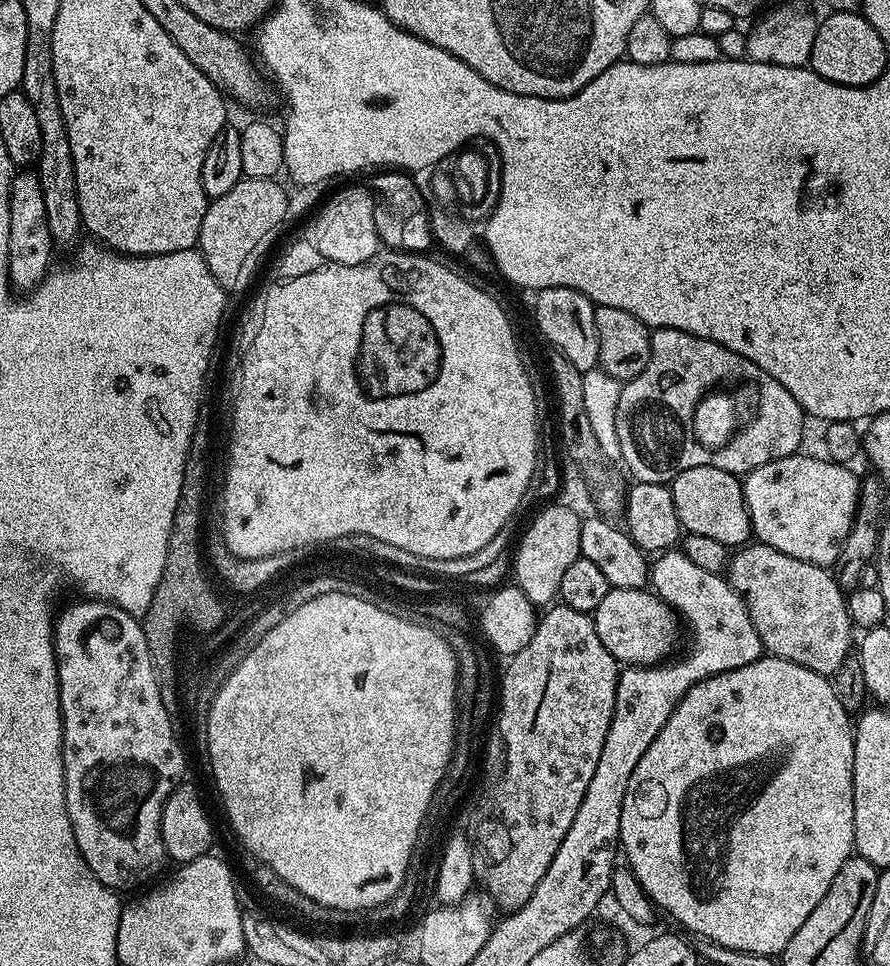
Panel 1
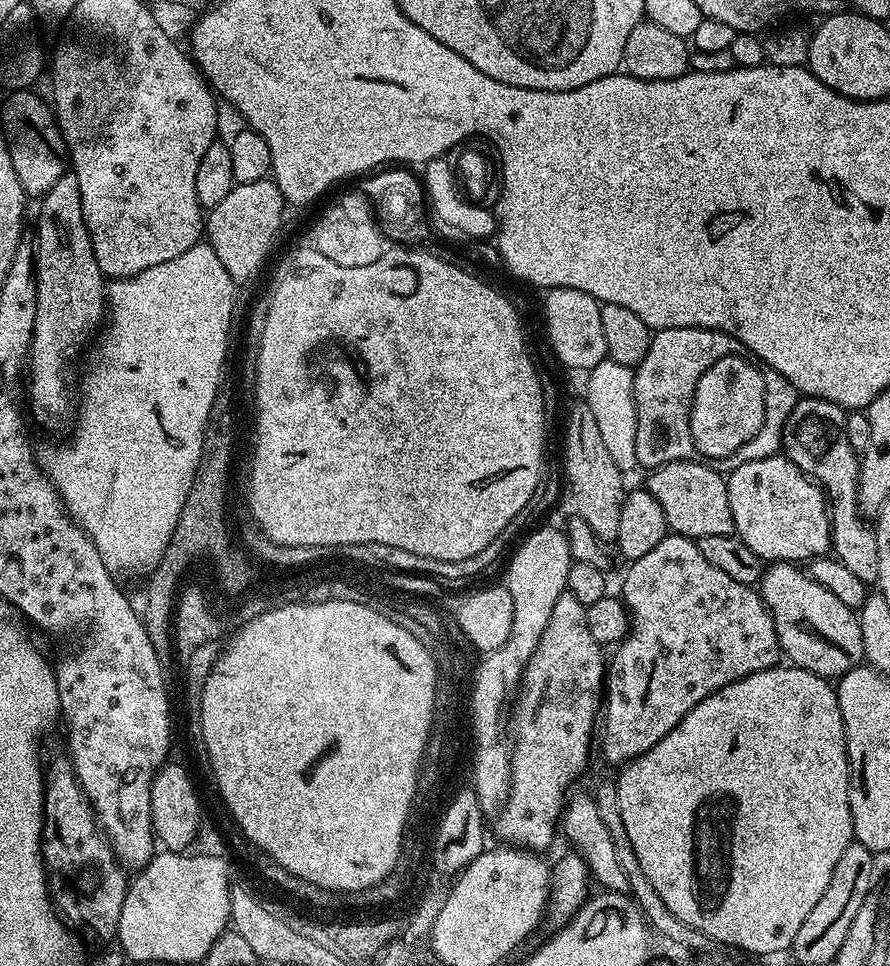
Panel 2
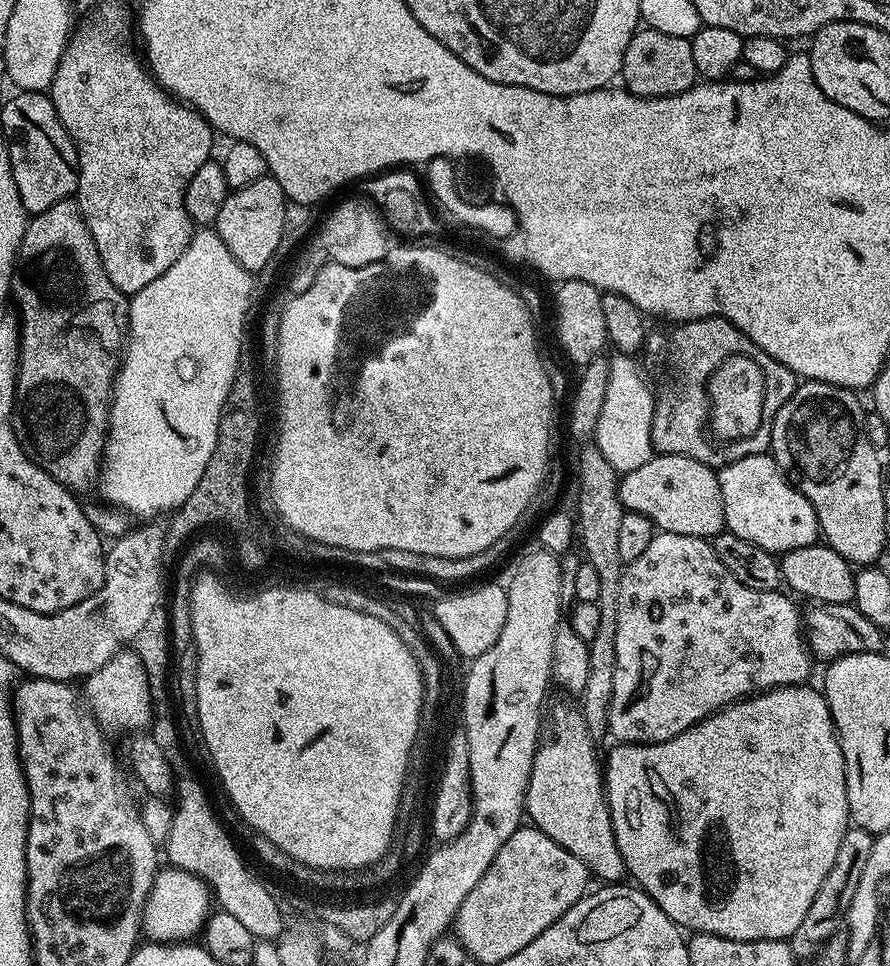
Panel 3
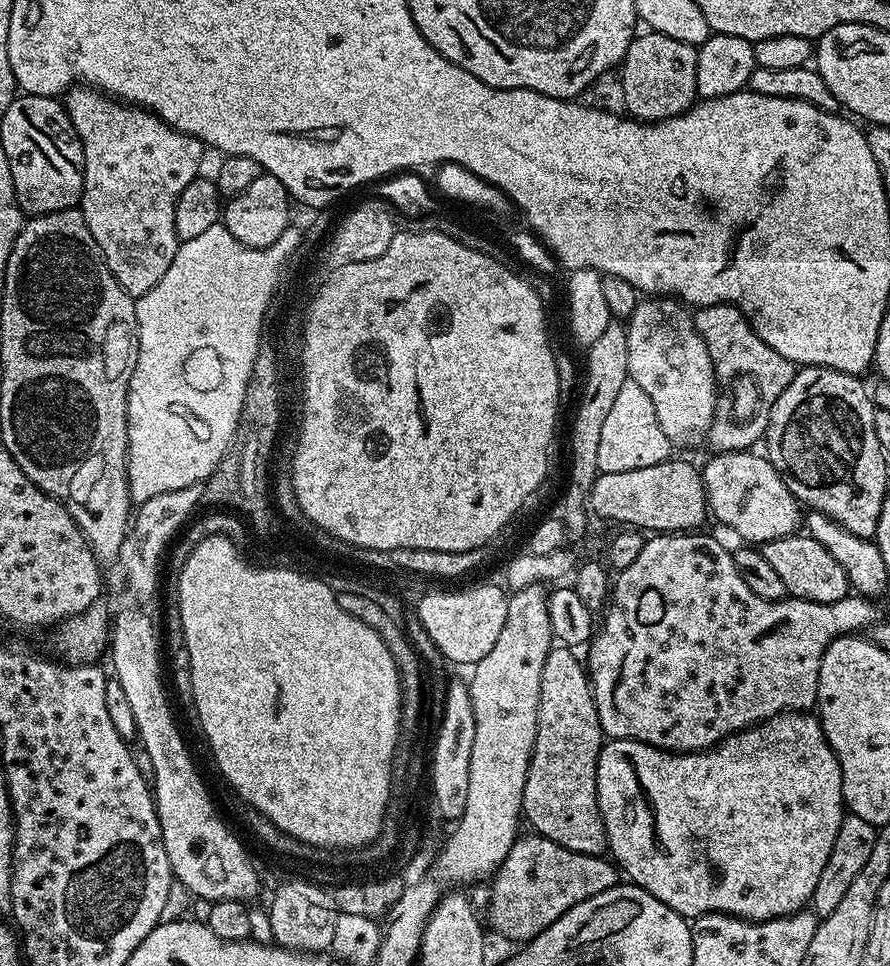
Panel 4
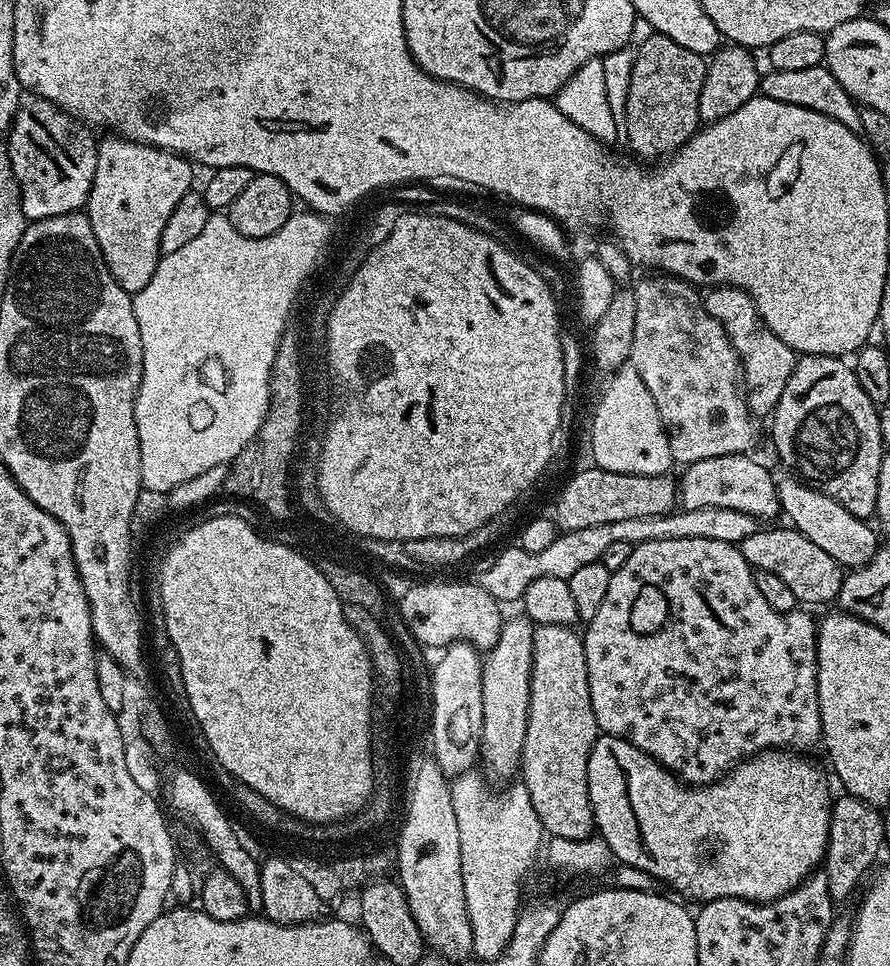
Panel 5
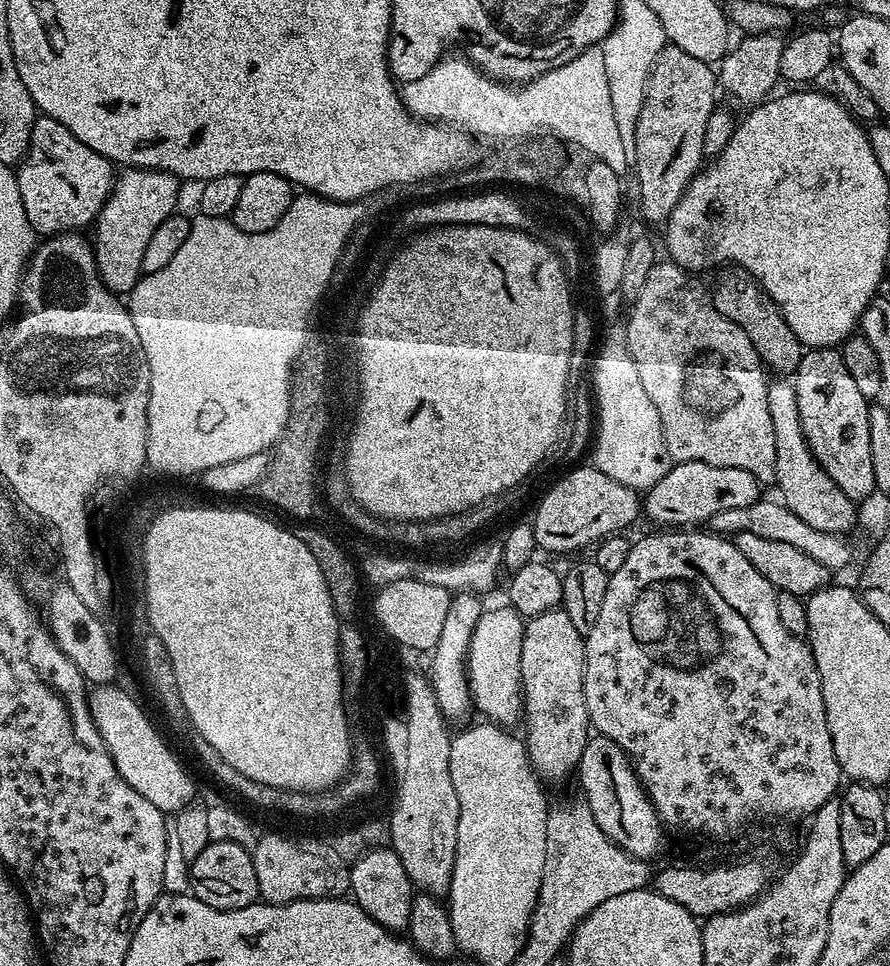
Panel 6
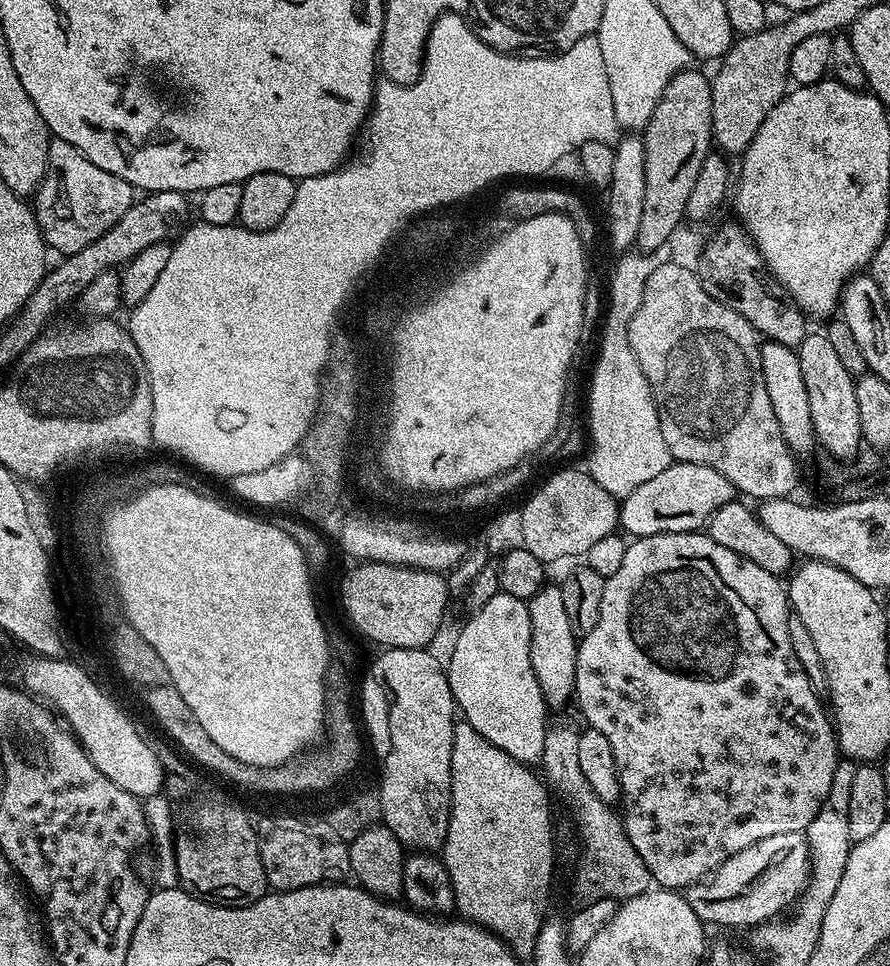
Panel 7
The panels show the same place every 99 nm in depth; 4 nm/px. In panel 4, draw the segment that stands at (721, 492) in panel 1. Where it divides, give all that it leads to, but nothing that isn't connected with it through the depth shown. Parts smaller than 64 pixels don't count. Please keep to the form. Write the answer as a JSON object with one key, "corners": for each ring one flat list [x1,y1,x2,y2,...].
{"corners":[[675,458,663,460,654,466,642,466,642,470,600,472,588,495,588,508,604,520,617,520,620,526,643,530,648,534,684,534,691,529,688,528,691,524,700,524,710,516,701,469,695,468,688,460]]}

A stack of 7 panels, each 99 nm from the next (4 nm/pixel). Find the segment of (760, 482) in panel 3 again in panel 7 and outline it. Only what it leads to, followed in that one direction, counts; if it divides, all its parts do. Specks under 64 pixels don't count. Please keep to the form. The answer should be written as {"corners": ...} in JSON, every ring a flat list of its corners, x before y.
{"corners":[[673,462,666,470,662,470,662,474,650,478,650,482,638,486,638,490,623,497,619,527,625,528,623,531,632,538,694,532,703,529,718,506,726,506,736,495,736,487,730,478,726,478,726,474,718,474,718,470,710,466]]}

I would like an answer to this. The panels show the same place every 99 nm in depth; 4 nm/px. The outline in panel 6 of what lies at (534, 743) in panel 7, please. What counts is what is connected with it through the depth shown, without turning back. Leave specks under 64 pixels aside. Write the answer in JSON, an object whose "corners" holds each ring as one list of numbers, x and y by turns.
{"corners":[[511,606,492,608,481,611,480,621,474,626,474,634,470,638,470,650,466,657,468,685,472,691,472,703,475,711,481,712,485,721,501,726,519,725,524,710,524,693,520,687,520,655,522,654,522,638,524,637,524,620,519,612]]}

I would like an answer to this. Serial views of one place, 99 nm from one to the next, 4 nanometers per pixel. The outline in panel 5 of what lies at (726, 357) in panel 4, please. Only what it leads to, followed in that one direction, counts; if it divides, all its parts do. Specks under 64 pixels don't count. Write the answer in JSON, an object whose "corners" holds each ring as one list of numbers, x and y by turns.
{"corners":[[729,284,712,286,703,293,706,310,721,324,740,356,742,384,746,389,748,410,757,418,767,417,774,409,778,398,782,398,782,390,786,390,786,382,790,382,790,374,794,370,798,353,778,334,774,334,762,323,756,312,756,304,746,294,746,290,735,288]]}

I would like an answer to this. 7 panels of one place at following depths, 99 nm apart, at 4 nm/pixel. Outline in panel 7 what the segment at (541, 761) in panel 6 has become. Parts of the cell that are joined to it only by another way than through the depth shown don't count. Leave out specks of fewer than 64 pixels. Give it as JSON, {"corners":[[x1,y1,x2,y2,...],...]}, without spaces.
{"corners":[[545,583,526,603,530,614,530,662,534,666,534,678,538,678,538,686,549,706,564,704,567,700,569,703,576,691,578,634,570,626,559,583]]}

